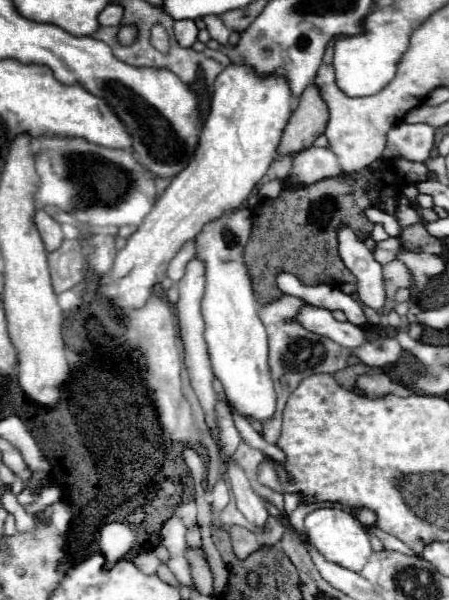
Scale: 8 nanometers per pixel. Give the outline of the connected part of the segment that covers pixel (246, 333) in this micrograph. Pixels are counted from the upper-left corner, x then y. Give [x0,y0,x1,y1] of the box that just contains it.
[194,208,276,422]

